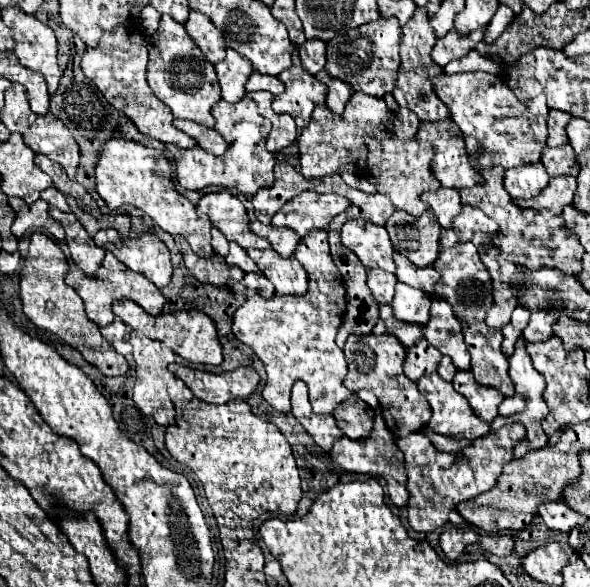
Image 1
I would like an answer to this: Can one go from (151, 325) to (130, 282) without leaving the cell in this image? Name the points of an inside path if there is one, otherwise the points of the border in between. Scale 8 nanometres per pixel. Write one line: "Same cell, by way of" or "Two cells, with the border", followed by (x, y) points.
Two cells, with the border (115, 316), (112, 309), (113, 304), (123, 298), (130, 298), (139, 304), (145, 312), (153, 316), (164, 313), (166, 309)

